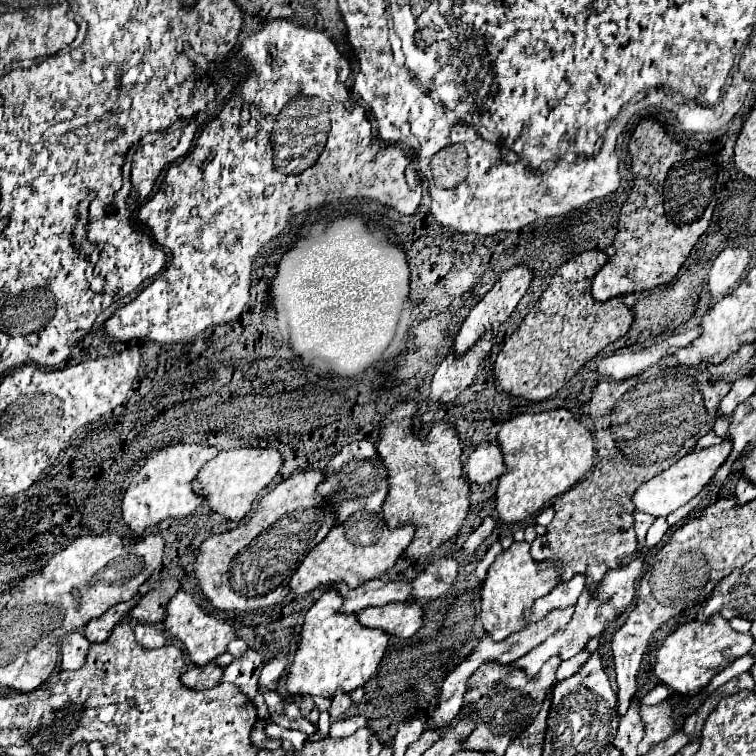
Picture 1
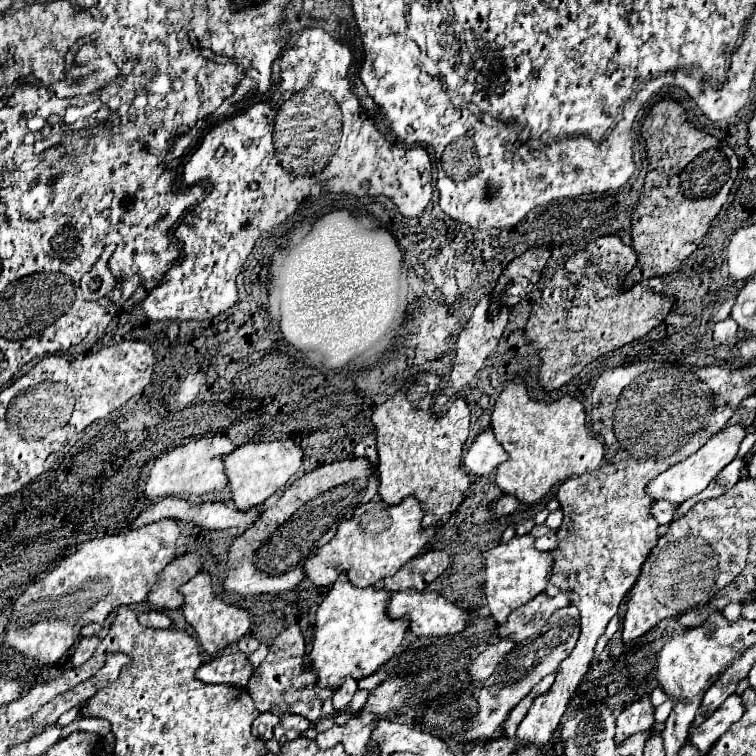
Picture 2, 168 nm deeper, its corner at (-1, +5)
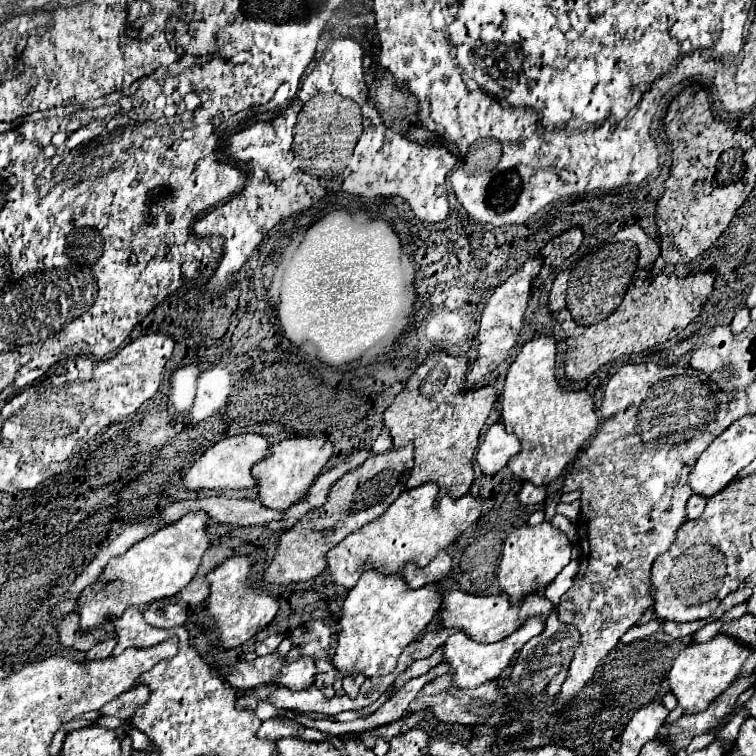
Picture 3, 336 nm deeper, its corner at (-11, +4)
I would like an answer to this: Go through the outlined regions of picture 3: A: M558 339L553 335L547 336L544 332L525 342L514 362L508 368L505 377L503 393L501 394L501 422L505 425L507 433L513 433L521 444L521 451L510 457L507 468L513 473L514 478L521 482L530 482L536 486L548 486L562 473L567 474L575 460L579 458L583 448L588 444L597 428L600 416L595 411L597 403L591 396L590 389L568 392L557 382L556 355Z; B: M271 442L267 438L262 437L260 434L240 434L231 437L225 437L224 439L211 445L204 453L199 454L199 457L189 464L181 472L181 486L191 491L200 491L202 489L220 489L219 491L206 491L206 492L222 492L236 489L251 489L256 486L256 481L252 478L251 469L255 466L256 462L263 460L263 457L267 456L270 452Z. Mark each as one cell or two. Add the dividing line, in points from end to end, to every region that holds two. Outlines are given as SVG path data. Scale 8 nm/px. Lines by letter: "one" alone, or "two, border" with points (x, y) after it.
A: one
B: one

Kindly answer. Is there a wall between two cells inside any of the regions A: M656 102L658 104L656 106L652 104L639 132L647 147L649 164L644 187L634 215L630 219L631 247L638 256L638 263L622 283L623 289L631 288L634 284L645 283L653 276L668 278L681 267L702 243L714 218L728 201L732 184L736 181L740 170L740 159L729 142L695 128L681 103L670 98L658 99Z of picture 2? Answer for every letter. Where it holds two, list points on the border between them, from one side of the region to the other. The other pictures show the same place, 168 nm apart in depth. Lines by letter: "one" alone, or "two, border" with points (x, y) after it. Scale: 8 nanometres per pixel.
A: one

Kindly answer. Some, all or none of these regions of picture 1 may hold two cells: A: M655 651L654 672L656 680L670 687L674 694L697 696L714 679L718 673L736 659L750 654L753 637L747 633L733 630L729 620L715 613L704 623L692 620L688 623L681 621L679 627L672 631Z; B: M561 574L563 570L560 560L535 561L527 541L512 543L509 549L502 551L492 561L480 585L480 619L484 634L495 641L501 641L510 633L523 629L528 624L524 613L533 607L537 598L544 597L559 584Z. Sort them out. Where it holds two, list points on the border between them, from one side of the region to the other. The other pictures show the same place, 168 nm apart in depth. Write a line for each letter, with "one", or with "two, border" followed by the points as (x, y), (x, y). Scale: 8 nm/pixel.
A: one
B: one

